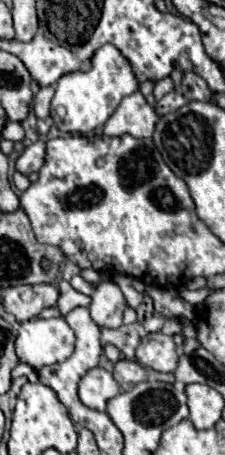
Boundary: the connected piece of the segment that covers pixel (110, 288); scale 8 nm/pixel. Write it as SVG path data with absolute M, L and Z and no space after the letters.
M102 281L90 295L90 315L100 327L116 329L122 325L122 313L126 309L126 299L120 287L112 281Z

